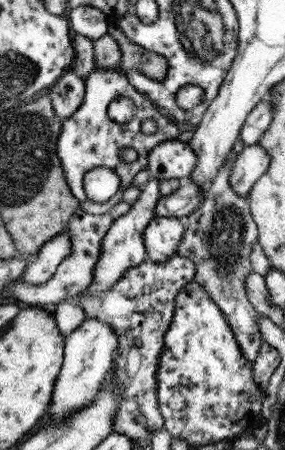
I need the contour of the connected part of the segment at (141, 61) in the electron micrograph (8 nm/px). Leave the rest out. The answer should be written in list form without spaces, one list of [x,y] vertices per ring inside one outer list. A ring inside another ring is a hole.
[[[109,18],[108,34],[118,41],[122,51],[122,60],[119,67],[125,73],[132,69],[138,69],[143,75],[155,81],[163,81],[166,78],[168,63],[161,56],[143,49],[140,45],[133,43],[125,34],[116,20]]]

